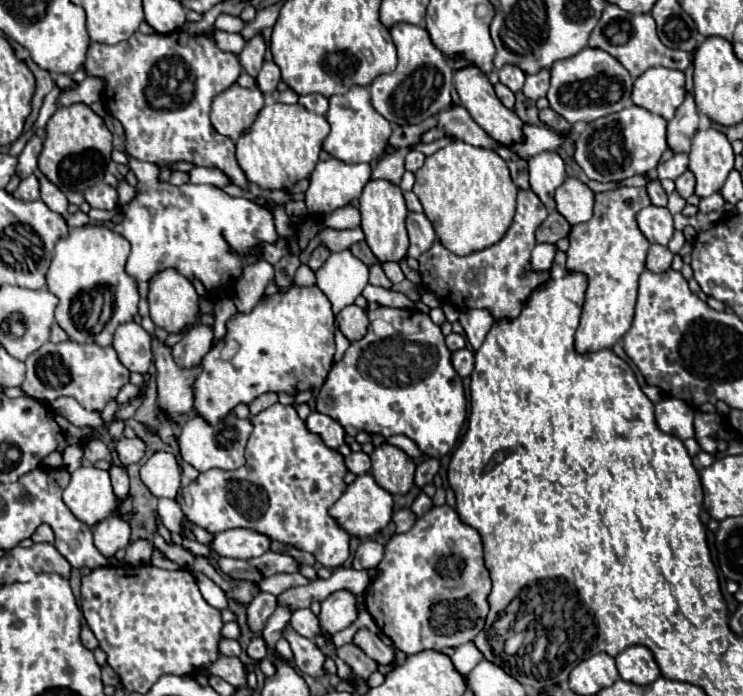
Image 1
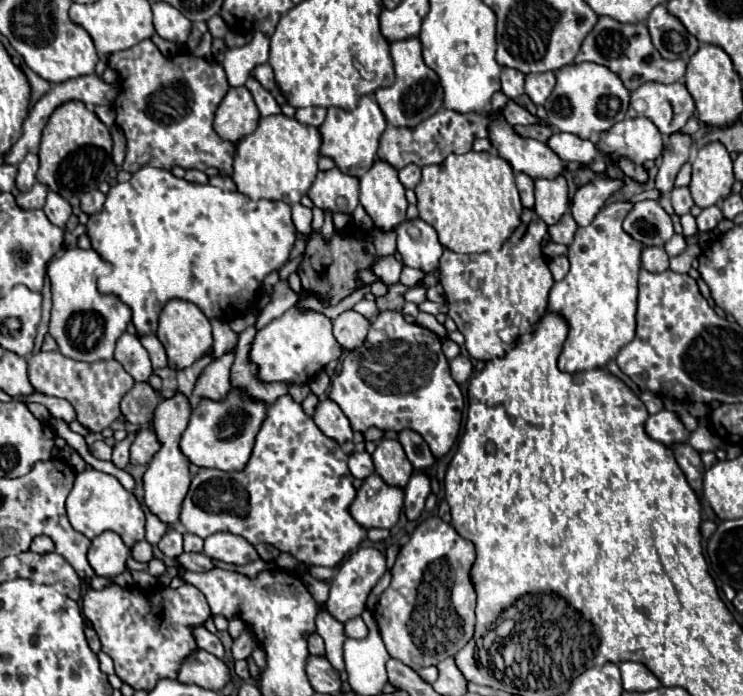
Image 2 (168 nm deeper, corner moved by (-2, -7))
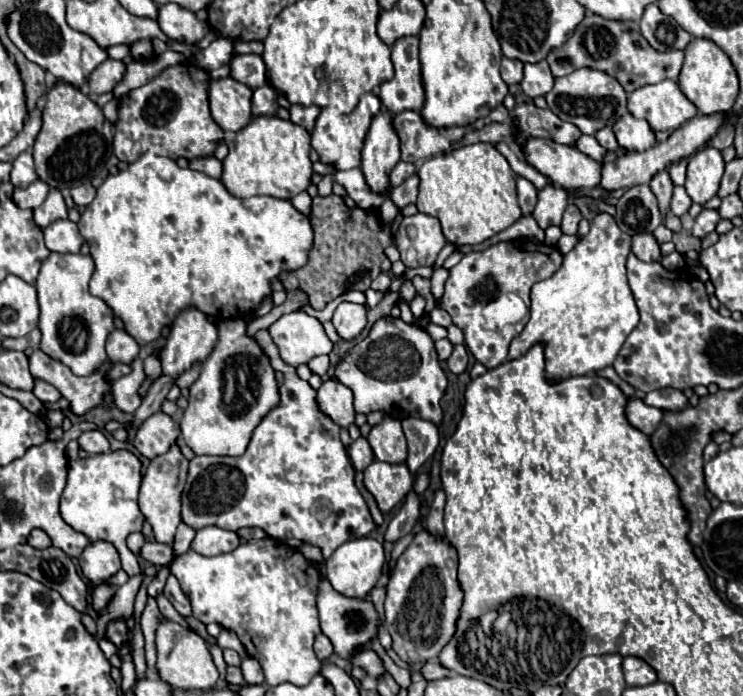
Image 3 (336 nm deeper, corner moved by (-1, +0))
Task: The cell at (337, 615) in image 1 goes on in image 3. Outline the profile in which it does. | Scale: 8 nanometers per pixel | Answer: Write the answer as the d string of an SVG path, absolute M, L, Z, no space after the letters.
M357 538L351 542L343 542L331 558L325 560L327 566L327 580L333 584L333 588L345 596L351 598L365 598L369 590L377 584L385 564L385 554L383 554L383 544L379 544L375 538Z

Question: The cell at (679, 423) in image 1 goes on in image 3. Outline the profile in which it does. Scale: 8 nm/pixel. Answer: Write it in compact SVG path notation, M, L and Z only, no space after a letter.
M629 396L627 398L627 410L625 410L625 414L627 414L627 422L631 422L633 428L641 430L647 436L659 426L659 422L663 418L663 412L659 408L647 406L637 396Z

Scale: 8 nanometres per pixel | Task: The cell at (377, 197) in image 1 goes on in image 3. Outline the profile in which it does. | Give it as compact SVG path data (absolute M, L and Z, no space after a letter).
M381 110L369 126L365 146L363 146L363 164L367 184L373 192L385 192L389 184L389 172L399 162L399 136L395 134L393 114Z

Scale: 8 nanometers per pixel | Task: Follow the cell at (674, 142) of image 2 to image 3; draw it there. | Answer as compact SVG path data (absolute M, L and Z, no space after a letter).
M667 170L659 172L659 174L649 182L649 186L651 186L653 194L657 196L659 210L661 210L661 214L663 214L663 218L665 218L667 212L669 212L669 202L671 202L671 192L673 192L673 184L671 184L671 180L669 180Z

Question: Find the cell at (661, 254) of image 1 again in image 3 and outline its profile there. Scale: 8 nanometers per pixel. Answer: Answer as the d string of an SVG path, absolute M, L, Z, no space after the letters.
M635 234L631 238L631 250L639 260L645 260L645 262L659 262L661 260L659 244L653 234Z

